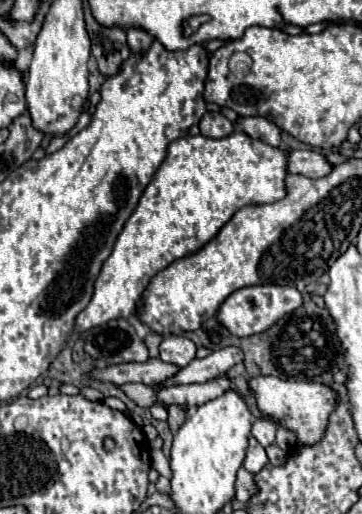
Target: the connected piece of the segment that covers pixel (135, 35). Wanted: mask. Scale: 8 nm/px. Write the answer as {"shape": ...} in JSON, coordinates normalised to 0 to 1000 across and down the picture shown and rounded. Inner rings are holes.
{"shape":[[[362,53],[351,60],[351,84],[362,91],[362,99],[406,99],[412,88],[417,88],[423,72],[401,60],[401,56],[384,56],[384,53]]]}

